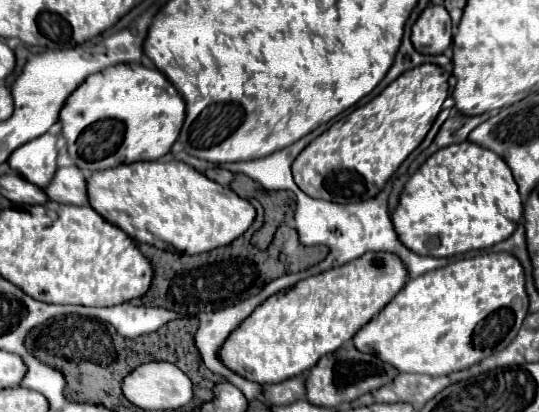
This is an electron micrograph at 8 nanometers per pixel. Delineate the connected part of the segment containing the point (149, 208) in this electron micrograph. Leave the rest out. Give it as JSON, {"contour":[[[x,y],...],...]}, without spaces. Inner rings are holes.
{"contour":[[[138,161],[88,177],[90,207],[136,243],[188,255],[232,243],[254,221],[256,209],[230,187],[222,187],[182,161]]]}

